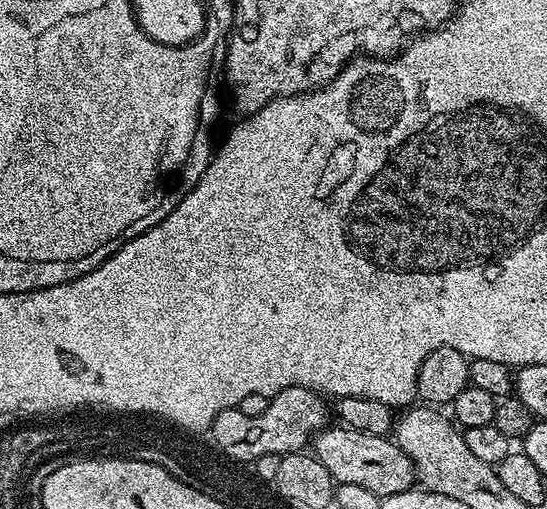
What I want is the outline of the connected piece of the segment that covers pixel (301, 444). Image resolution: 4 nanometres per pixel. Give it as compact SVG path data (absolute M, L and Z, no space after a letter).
M300 385L289 387L268 400L262 415L241 415L237 407L218 413L213 419L216 437L227 452L234 454L238 461L244 463L254 463L259 456L270 453L282 455L306 450L312 444L315 434L320 429L328 428L329 405L323 401L326 400L311 389Z

